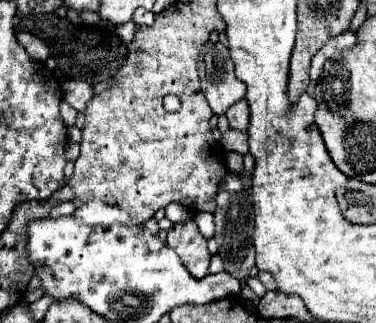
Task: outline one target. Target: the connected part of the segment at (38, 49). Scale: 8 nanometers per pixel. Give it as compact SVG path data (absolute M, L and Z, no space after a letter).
M17 31L17 41L19 41L19 45L23 45L27 49L27 53L31 55L31 59L45 61L49 57L47 45L41 39L37 39L35 35L31 35L27 31Z

